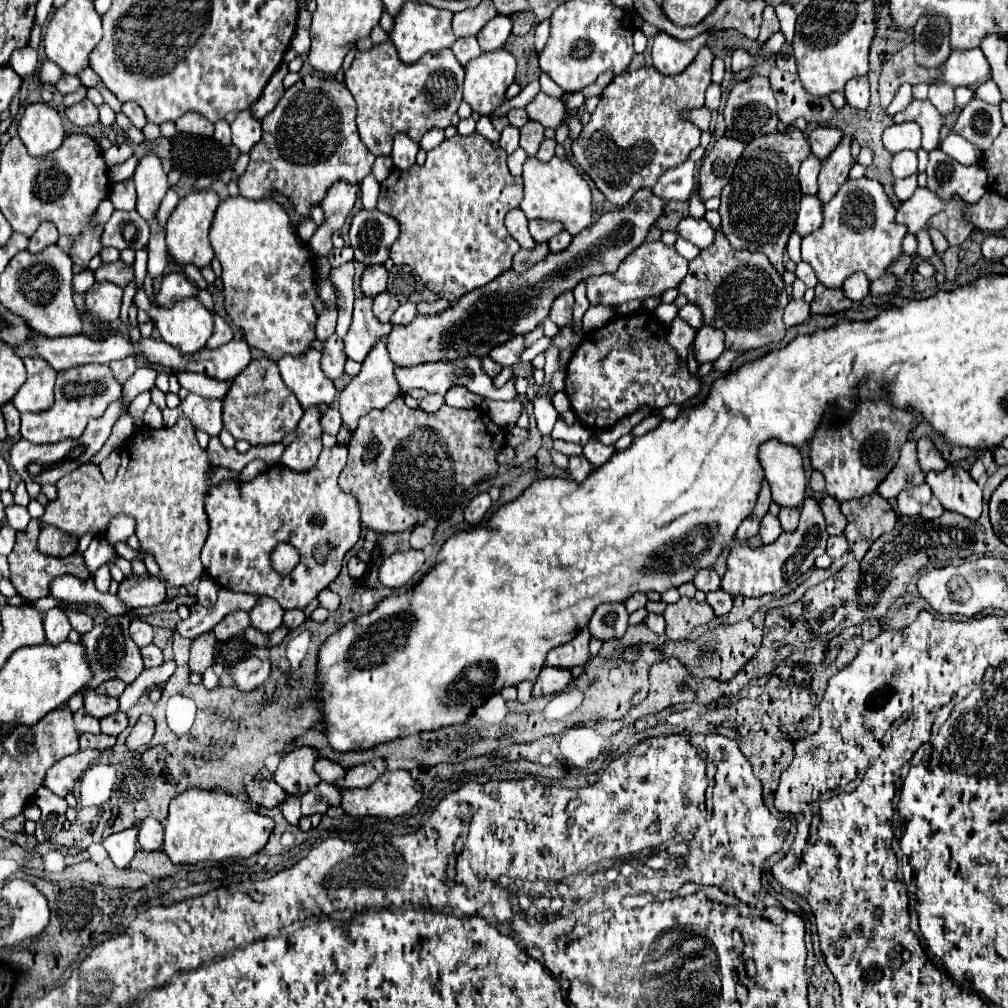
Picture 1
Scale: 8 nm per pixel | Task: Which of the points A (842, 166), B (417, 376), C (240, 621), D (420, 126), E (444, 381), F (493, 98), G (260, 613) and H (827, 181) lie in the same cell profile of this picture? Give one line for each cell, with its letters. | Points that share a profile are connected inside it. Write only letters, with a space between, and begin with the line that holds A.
A H
B E
C
D
F
G

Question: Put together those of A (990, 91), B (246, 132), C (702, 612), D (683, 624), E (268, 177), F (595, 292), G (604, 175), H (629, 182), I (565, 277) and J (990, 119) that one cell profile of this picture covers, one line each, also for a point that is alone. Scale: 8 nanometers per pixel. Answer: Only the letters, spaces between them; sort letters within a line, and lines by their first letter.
A
B
C D
E
F
G H
I
J

